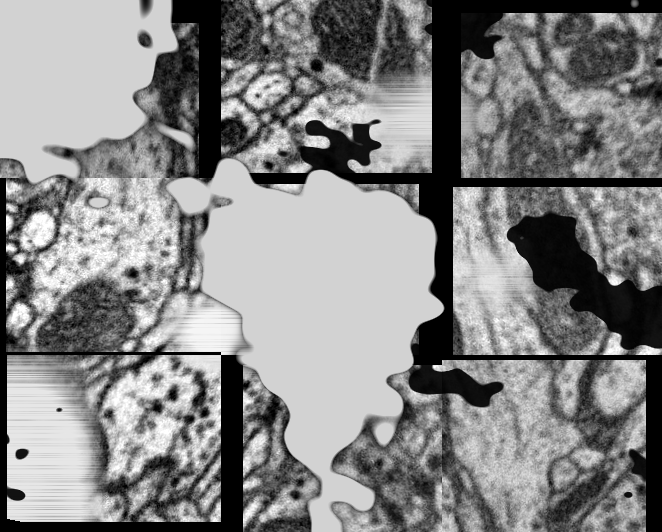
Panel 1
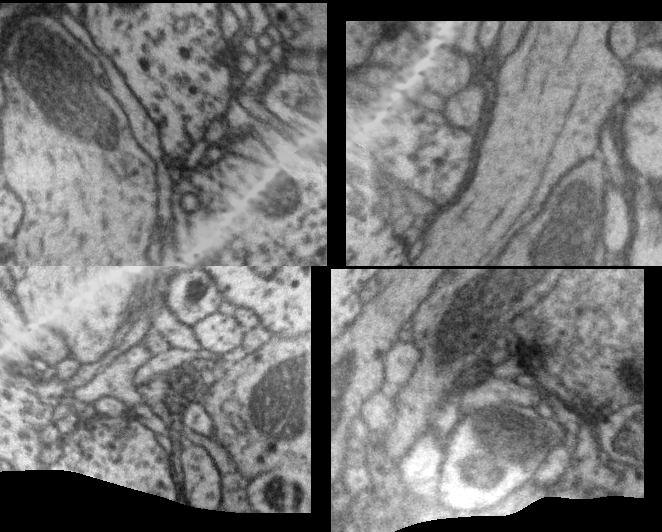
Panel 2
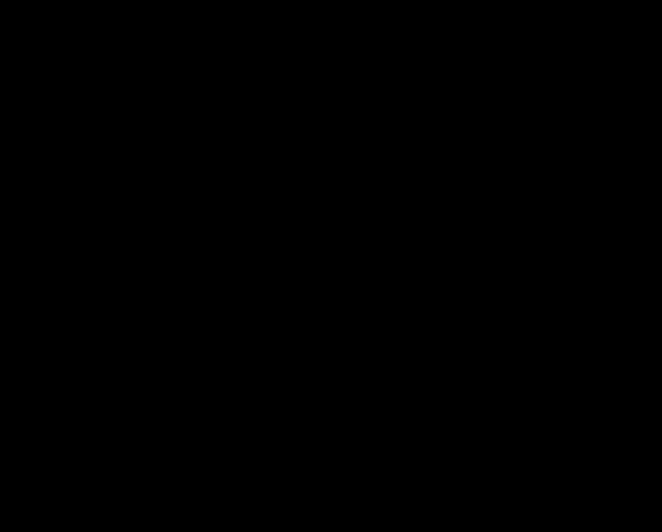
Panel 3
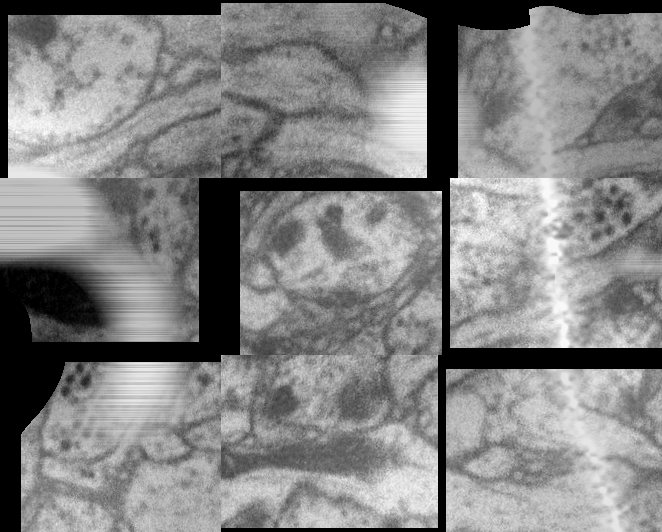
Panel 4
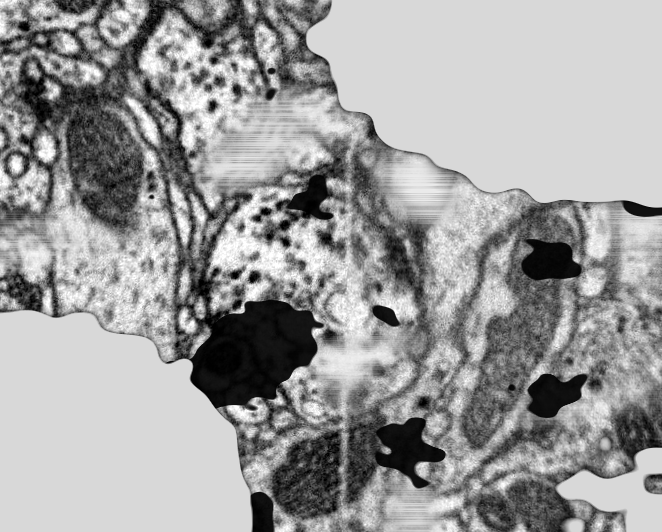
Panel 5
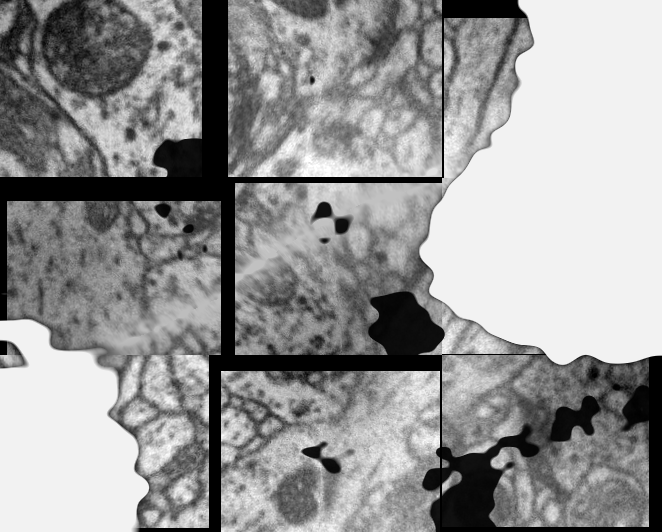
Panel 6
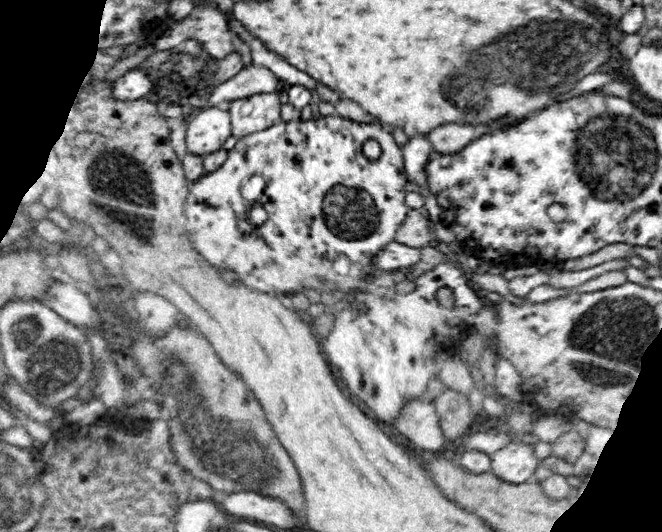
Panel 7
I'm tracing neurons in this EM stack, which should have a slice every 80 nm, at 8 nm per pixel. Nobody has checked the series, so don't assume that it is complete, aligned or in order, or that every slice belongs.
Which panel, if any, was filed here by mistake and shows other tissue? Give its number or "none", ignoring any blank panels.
4

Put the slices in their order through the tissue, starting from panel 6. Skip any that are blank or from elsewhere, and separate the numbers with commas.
6, 7, 2, 1, 5

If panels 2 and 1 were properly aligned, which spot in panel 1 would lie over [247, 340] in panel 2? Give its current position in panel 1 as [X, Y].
[297, 88]

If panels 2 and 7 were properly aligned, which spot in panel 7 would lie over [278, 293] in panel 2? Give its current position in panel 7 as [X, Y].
[225, 192]

